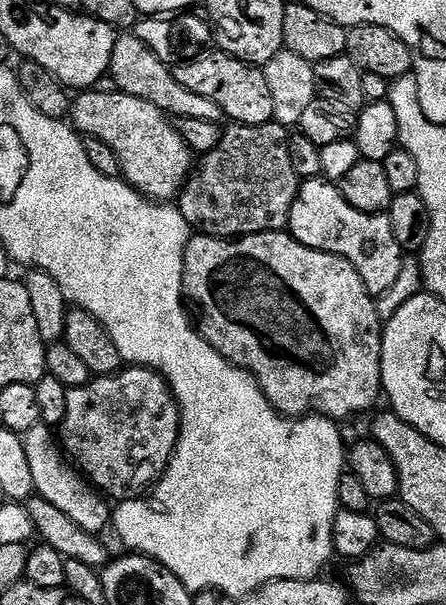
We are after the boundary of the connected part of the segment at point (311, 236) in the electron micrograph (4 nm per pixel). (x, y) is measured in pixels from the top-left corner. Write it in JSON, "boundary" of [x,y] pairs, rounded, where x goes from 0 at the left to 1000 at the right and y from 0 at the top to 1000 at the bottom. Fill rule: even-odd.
{"boundary":[[[722,293],[686,296],[657,331],[643,370],[652,392],[675,403],[783,430],[836,489],[872,483],[890,456],[899,456],[908,417],[881,392],[881,370],[872,370],[868,355],[800,350],[800,344],[765,324],[753,302]]]}

